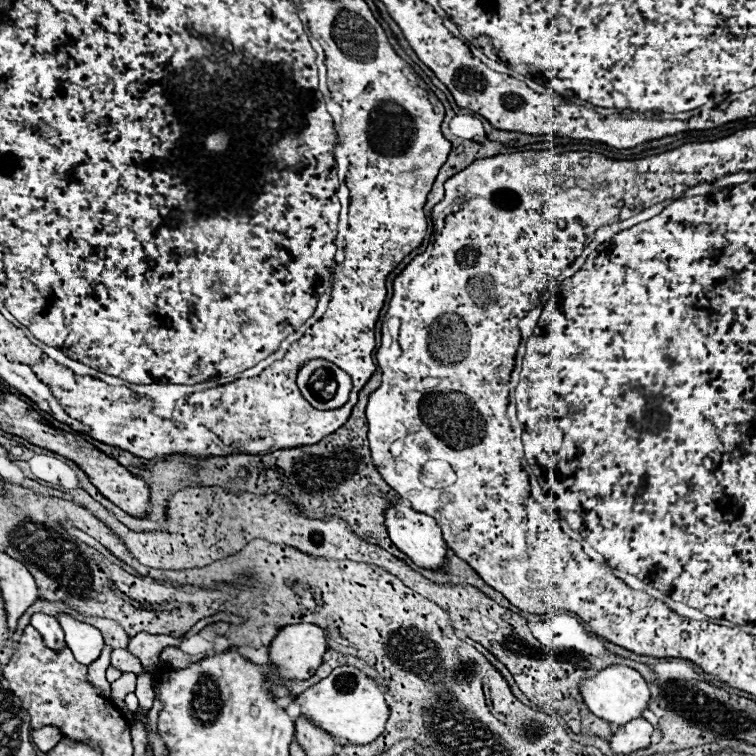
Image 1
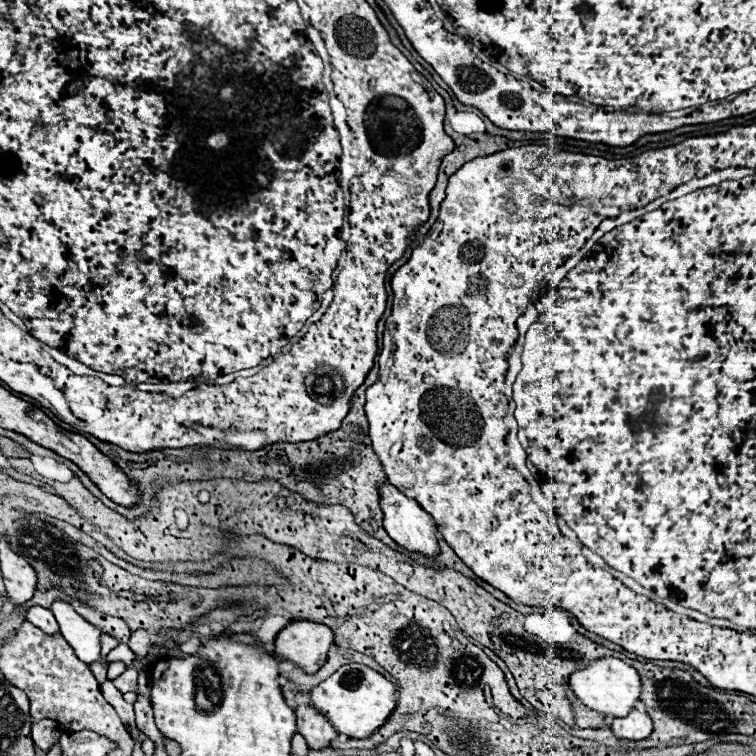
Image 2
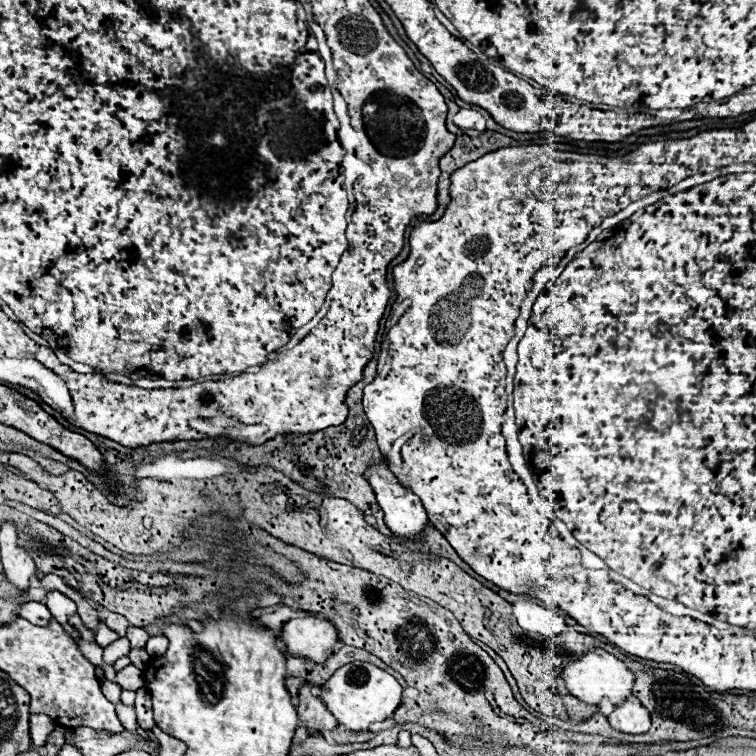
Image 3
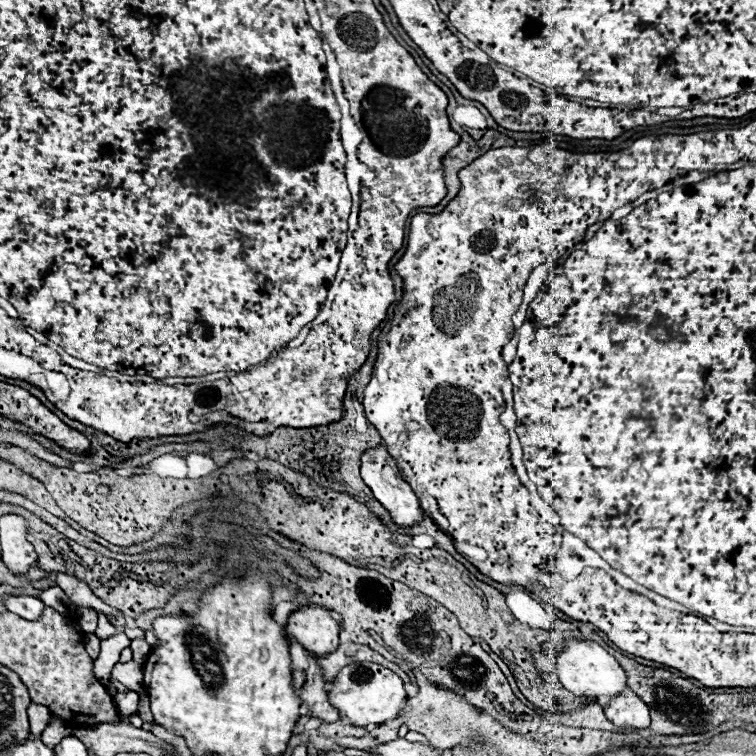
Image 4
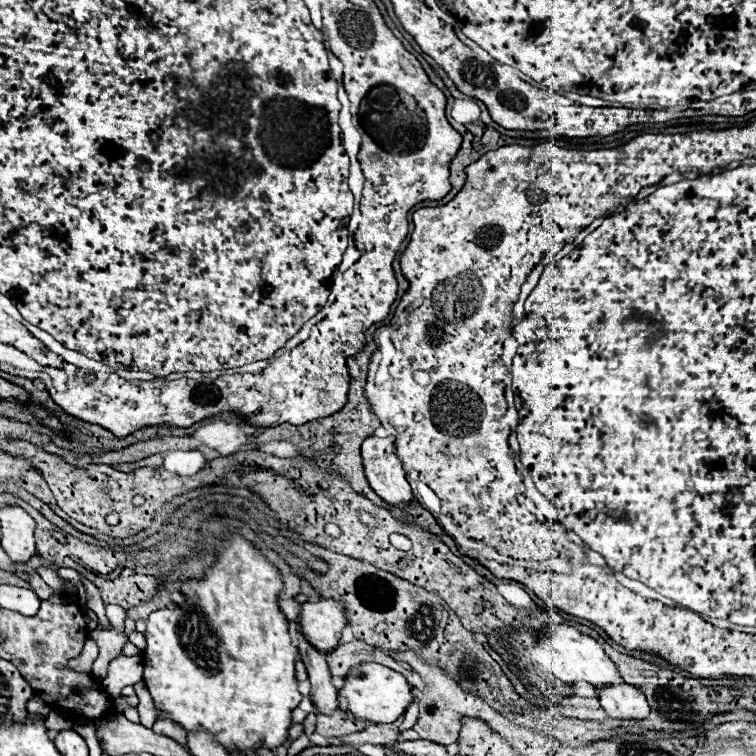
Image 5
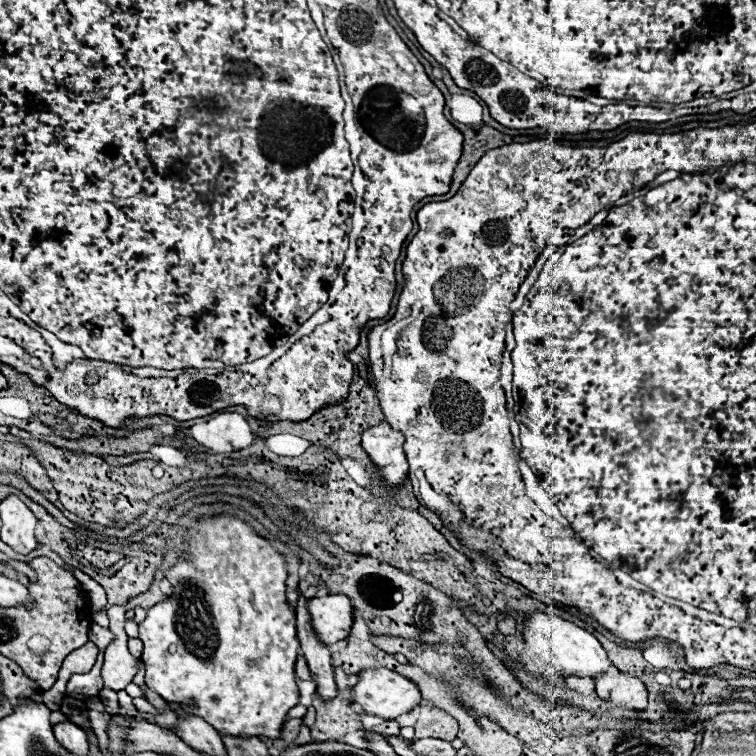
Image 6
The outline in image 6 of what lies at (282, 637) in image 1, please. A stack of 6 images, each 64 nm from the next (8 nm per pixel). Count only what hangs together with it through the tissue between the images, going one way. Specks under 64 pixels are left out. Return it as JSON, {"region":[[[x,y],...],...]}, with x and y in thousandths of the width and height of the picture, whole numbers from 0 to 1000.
{"region":[[[431,786],[407,794],[407,807],[413,815],[413,825],[418,839],[429,852],[442,852],[447,847],[460,844],[468,815],[463,791],[455,786]]]}

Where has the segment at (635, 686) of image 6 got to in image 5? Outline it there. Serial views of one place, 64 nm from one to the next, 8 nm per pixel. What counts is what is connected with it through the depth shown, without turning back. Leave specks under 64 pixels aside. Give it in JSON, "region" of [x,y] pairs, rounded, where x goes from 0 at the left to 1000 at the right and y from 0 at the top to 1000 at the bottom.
{"region":[[[807,905],[794,910],[791,915],[796,937],[804,942],[810,950],[839,950],[849,952],[857,947],[860,934],[854,929],[854,921],[849,918],[847,910],[836,905]]]}

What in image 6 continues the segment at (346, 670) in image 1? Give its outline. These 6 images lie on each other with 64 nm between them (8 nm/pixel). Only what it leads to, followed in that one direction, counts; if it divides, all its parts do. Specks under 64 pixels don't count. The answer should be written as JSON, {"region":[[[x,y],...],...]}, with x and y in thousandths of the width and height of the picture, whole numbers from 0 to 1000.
{"region":[[[484,884],[466,910],[466,929],[474,929],[484,944],[524,952],[556,931],[558,921],[548,902],[513,884]]]}

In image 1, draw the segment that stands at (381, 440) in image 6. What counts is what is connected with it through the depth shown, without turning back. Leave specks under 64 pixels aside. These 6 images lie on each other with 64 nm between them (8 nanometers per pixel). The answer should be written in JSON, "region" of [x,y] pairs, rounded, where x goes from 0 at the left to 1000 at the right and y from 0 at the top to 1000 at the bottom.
{"region":[[[524,661],[519,667],[513,667],[511,672],[511,698],[513,698],[513,709],[519,712],[519,717],[540,733],[540,738],[558,751],[569,751],[569,754],[582,754],[590,746],[590,717],[585,714],[585,704],[582,696],[577,693],[577,688],[571,688],[569,683],[550,677],[548,672],[542,672],[542,667],[537,661]]]}

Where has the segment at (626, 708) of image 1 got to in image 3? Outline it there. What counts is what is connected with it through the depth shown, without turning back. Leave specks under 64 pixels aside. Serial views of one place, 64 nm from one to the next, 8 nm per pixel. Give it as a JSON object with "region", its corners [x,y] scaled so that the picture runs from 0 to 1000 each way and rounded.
{"region":[[[780,857],[767,868],[757,868],[743,886],[743,897],[757,921],[786,934],[794,934],[796,929],[807,929],[812,934],[820,931],[836,918],[836,905],[839,905],[836,889],[825,881],[825,876],[796,857]]]}

